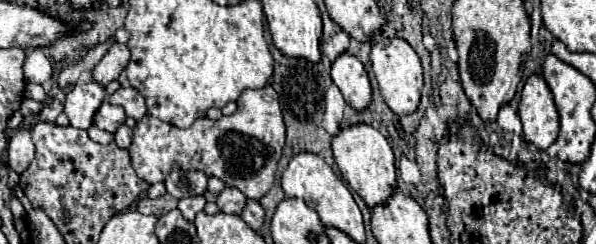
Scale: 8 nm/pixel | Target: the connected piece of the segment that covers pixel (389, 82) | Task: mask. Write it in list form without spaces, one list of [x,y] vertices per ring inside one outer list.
[[[391,37],[391,39],[383,39],[379,43],[373,43],[371,45],[371,69],[377,77],[379,91],[393,113],[407,115],[417,109],[419,97],[421,97],[421,87],[423,87],[423,69],[421,69],[421,61],[419,61],[417,53],[413,51],[413,47],[409,43],[405,43],[405,39]]]

